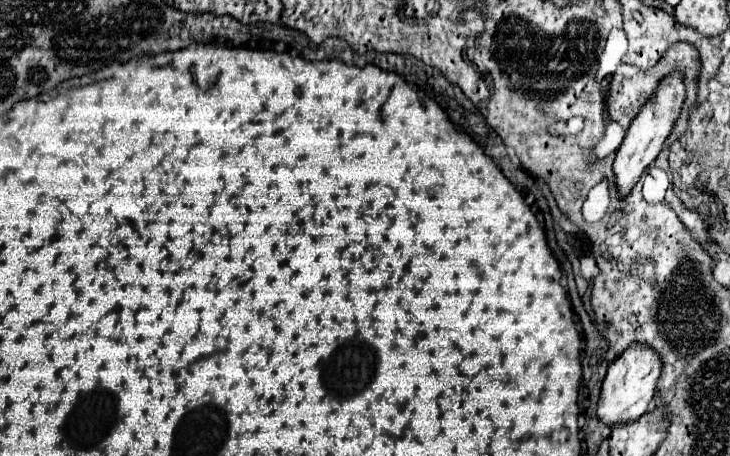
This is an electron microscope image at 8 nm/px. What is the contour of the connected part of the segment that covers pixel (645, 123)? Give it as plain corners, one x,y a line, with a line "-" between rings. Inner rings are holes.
673,73
669,77
665,77
655,93
655,97
641,109
641,113
633,119
631,127
627,129
627,135
615,155
615,163
613,163
613,173
615,173
615,185
617,185
617,197
625,199
629,195
629,191
635,187
635,183
639,181
639,177
643,175
643,171
655,161
655,157
659,155
663,141
667,139
667,135
673,129
675,119
679,117
681,105
685,99
685,85
683,85
683,77
681,73

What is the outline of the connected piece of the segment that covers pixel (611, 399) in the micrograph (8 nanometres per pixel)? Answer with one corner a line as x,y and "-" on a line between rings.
643,343
631,345
617,361
613,361
609,365
607,377
605,377
603,387
601,387
601,397
597,403
597,417
605,425
615,427
615,425
633,423
633,421
637,421
637,417
645,415
653,397
655,397
661,367
663,365
651,347
647,347

